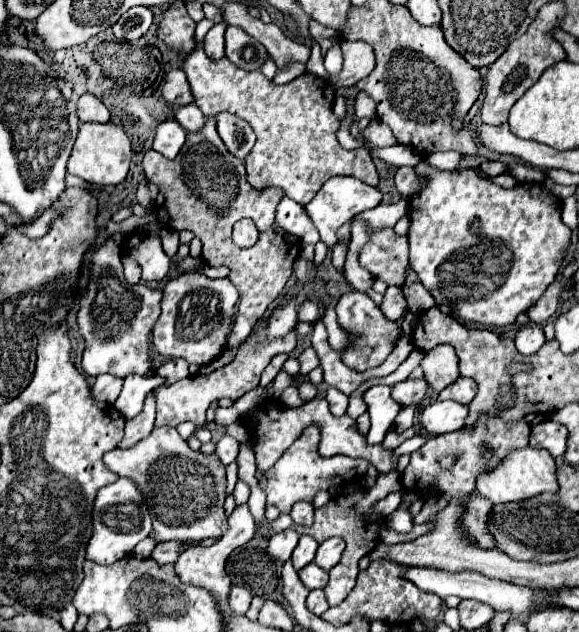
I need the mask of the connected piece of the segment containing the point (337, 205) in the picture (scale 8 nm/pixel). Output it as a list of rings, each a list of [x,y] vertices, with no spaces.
[[[336,176],[336,178],[332,178],[332,180],[328,180],[328,182],[320,188],[320,192],[316,194],[316,198],[306,206],[306,210],[308,210],[312,222],[314,222],[316,228],[318,228],[320,240],[322,240],[328,248],[332,248],[332,246],[336,244],[336,242],[334,242],[334,240],[336,240],[336,230],[338,230],[344,222],[352,220],[356,214],[378,206],[380,200],[382,200],[382,194],[380,194],[380,190],[377,188],[364,184],[364,182],[358,178],[348,178],[348,176],[340,178],[340,176]]]

